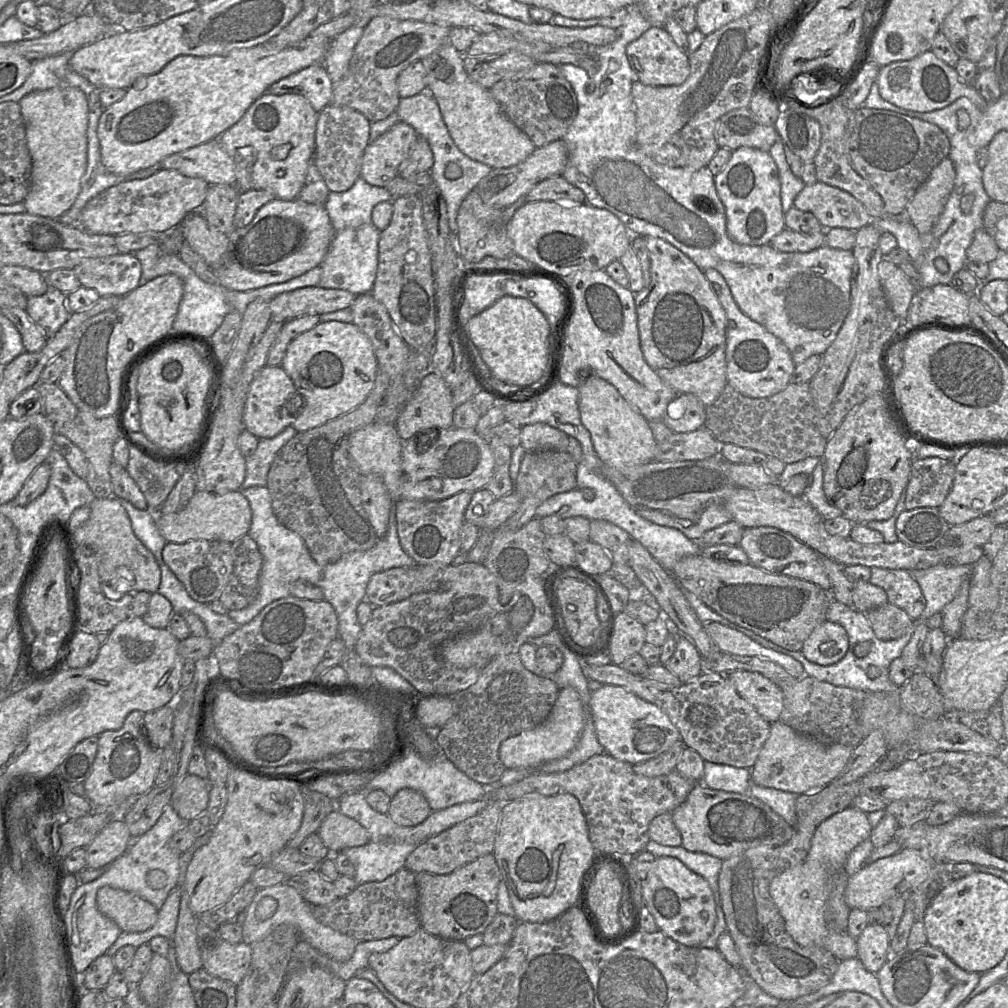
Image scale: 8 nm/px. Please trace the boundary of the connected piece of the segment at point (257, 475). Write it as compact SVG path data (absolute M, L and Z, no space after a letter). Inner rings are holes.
M288 426L272 438L259 438L254 454L245 458L246 475L241 487L265 486L277 452L297 433L293 426Z

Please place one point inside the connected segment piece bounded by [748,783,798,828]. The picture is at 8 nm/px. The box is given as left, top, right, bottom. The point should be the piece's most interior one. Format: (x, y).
(781, 802)

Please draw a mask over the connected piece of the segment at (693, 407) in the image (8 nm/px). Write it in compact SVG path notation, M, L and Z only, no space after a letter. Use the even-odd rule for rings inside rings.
M678 393L675 398L683 405L684 413L682 417L674 419L666 412L663 422L673 432L691 432L704 427L706 410L703 403L692 393Z

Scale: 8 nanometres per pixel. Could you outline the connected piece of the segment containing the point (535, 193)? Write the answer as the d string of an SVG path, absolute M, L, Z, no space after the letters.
M562 175L547 178L536 184L525 196L526 202L568 200L567 203L585 203L584 192L569 183Z

